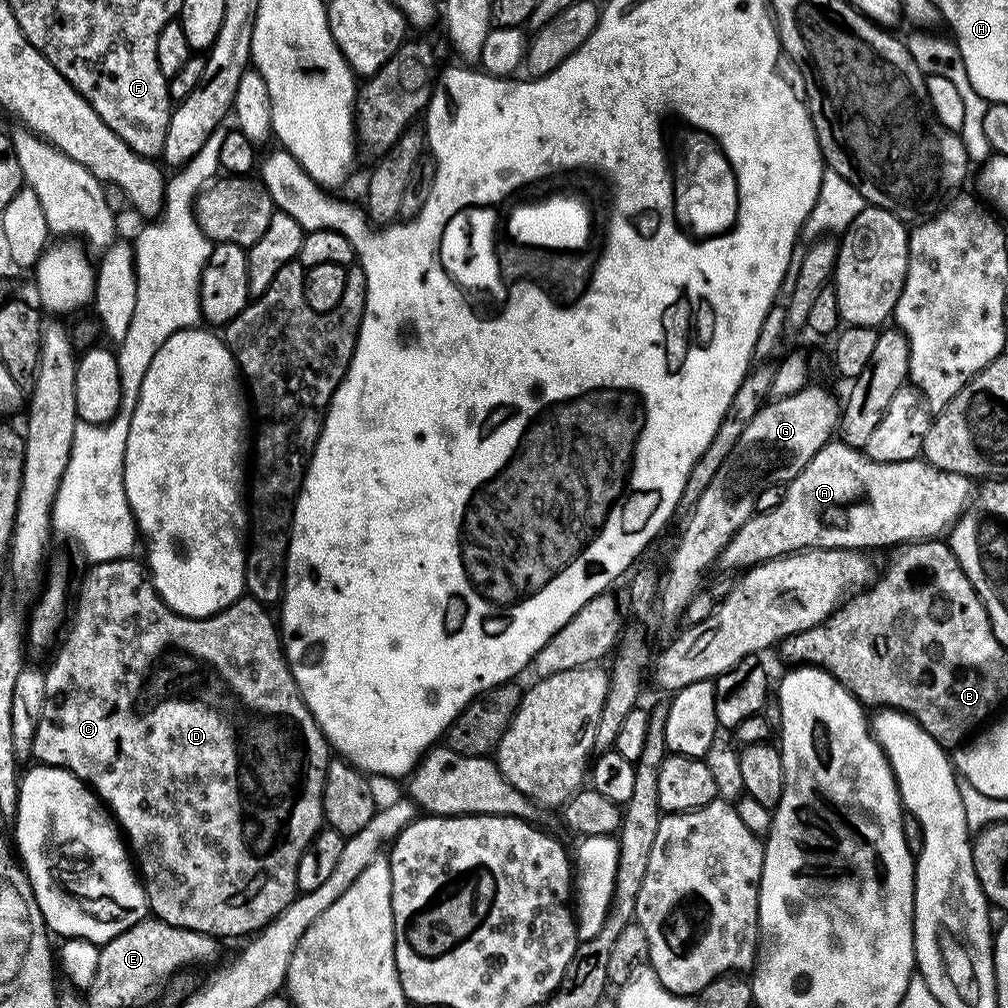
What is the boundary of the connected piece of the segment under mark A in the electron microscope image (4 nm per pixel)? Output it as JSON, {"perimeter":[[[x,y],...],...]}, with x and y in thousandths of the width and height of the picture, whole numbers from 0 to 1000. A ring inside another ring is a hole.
{"perimeter":[[[823,438],[815,447],[808,450],[804,459],[787,476],[781,477],[776,498],[767,508],[750,508],[731,526],[714,550],[712,560],[713,563],[741,565],[746,561],[769,555],[772,552],[770,520],[782,524],[782,532],[786,535],[779,538],[779,549],[805,544],[862,546],[877,544],[880,540],[896,542],[902,538],[923,536],[939,529],[959,505],[964,494],[960,490],[961,480],[964,480],[963,473],[928,464],[916,454],[876,460],[867,458],[852,444],[845,444],[836,438]]]}

